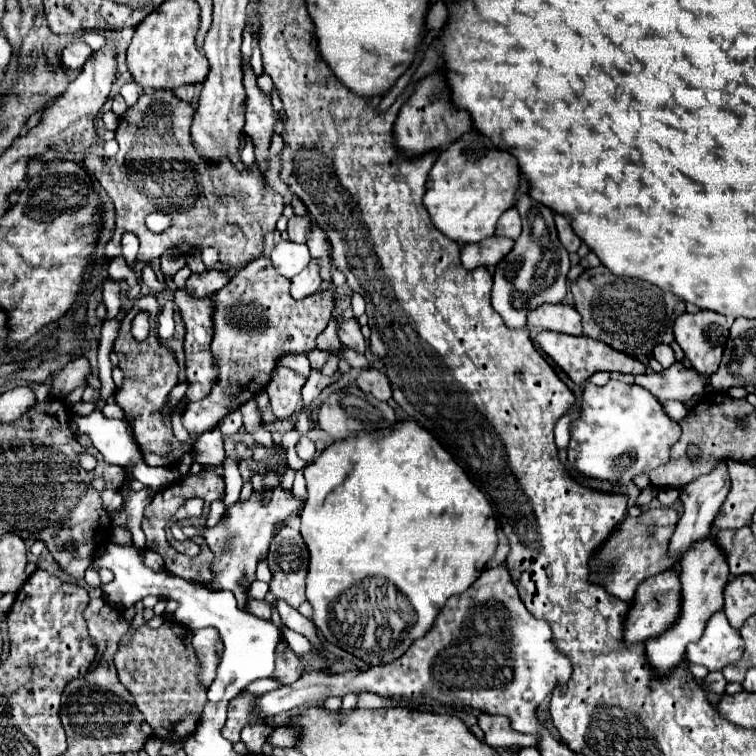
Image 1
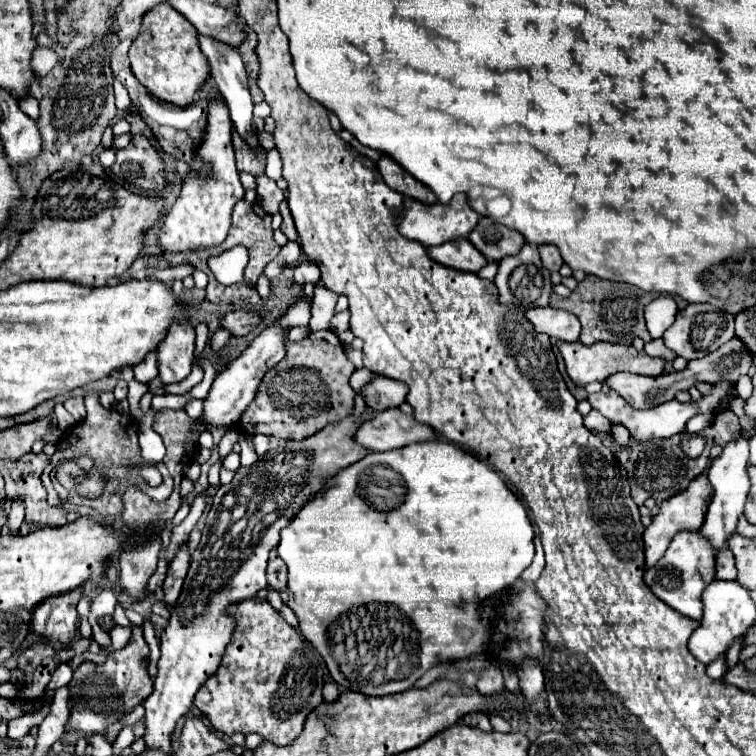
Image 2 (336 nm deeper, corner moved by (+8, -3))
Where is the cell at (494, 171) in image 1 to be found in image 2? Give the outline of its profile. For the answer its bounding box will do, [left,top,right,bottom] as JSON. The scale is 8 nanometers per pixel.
[399,194,479,248]

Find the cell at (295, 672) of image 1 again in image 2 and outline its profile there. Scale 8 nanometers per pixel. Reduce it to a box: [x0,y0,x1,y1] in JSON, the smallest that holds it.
[193,596,323,746]

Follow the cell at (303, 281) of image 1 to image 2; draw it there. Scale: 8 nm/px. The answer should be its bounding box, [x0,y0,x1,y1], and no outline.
[201,284,315,428]

